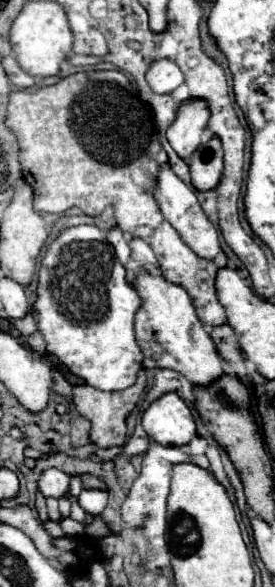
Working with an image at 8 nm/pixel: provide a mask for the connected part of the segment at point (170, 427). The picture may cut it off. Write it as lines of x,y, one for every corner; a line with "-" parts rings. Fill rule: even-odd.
167,393
143,413
143,429
159,445
187,445
195,437
195,419
177,393

